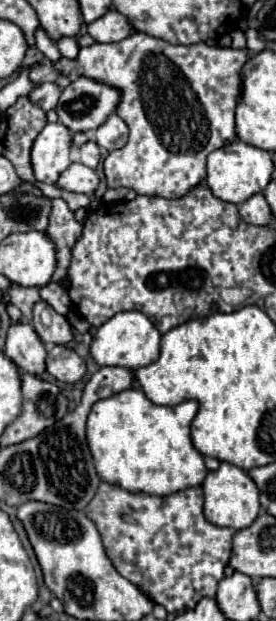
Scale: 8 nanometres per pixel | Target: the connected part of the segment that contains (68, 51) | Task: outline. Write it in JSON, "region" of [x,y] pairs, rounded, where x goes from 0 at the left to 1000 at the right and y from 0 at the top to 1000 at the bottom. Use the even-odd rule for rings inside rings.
{"region":[[[221,61],[221,64],[207,68],[207,77],[214,77],[214,84],[221,84],[236,93],[250,93],[250,97],[272,97],[279,87],[286,87],[286,74],[279,74],[279,64],[272,64],[272,61]]]}

